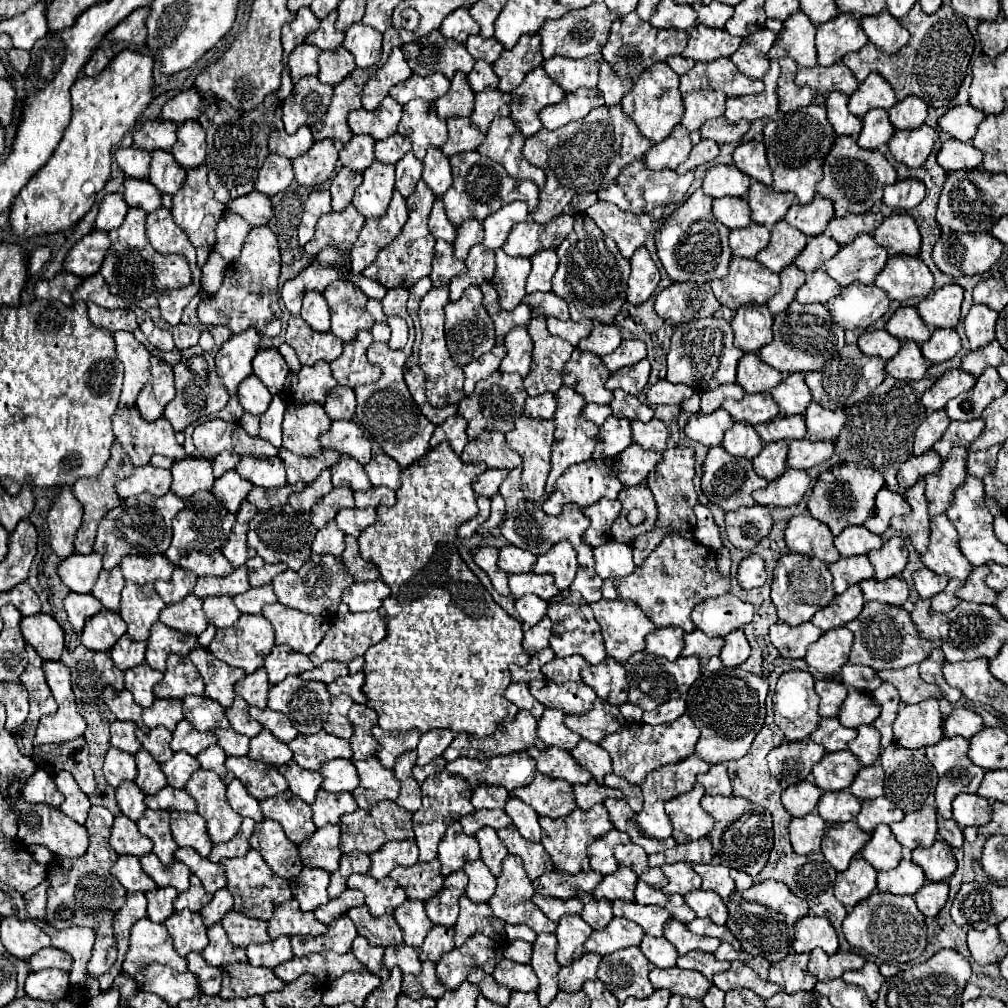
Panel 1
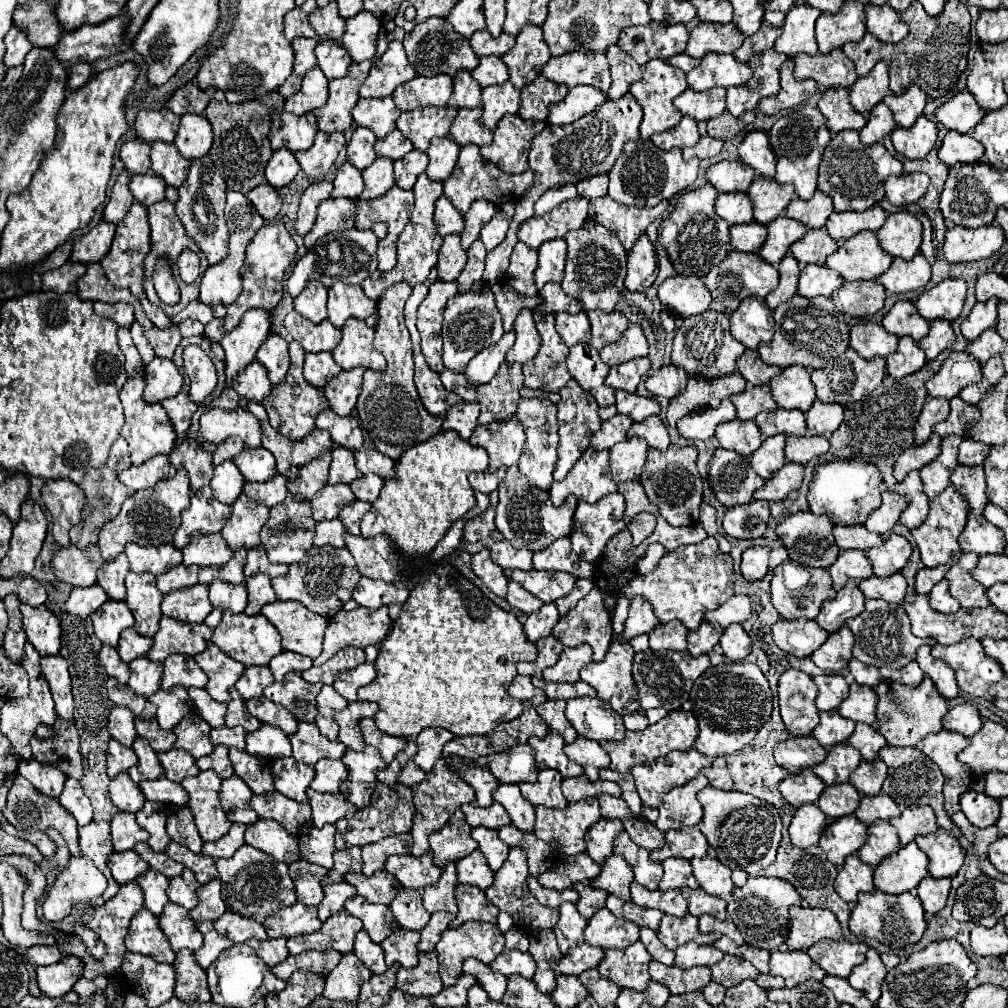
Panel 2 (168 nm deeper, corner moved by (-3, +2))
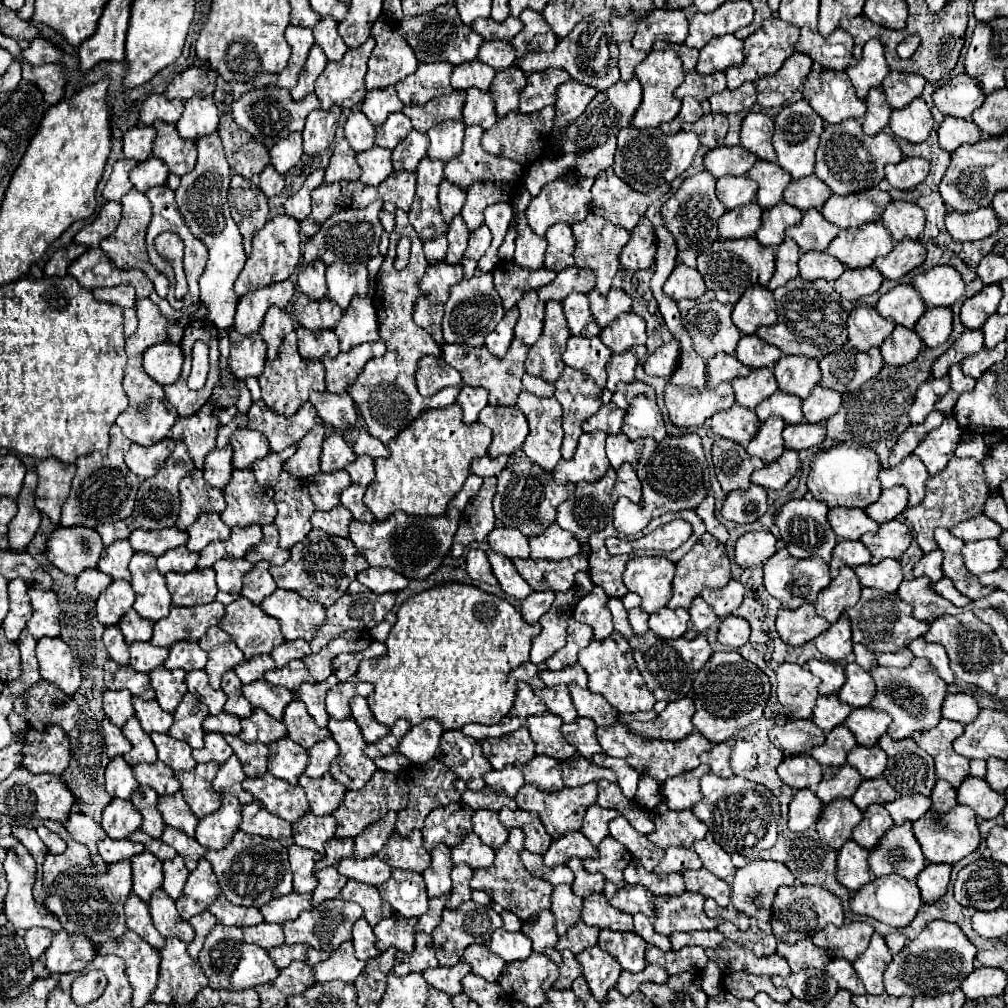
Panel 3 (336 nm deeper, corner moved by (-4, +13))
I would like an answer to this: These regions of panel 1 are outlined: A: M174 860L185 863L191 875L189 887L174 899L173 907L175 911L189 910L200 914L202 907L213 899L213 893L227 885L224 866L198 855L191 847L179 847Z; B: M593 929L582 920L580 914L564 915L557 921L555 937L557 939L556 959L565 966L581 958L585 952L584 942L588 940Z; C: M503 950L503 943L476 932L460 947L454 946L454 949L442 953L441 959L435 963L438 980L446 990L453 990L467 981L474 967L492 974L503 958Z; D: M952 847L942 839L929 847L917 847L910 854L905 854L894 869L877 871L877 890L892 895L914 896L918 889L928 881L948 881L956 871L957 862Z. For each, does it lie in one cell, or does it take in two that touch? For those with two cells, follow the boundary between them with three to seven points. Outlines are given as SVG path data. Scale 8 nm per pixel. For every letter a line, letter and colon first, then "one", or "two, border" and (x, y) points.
A: two, border (191, 874), (193, 873), (212, 894)
B: one
C: one
D: two, border (909, 854), (921, 868), (927, 879)

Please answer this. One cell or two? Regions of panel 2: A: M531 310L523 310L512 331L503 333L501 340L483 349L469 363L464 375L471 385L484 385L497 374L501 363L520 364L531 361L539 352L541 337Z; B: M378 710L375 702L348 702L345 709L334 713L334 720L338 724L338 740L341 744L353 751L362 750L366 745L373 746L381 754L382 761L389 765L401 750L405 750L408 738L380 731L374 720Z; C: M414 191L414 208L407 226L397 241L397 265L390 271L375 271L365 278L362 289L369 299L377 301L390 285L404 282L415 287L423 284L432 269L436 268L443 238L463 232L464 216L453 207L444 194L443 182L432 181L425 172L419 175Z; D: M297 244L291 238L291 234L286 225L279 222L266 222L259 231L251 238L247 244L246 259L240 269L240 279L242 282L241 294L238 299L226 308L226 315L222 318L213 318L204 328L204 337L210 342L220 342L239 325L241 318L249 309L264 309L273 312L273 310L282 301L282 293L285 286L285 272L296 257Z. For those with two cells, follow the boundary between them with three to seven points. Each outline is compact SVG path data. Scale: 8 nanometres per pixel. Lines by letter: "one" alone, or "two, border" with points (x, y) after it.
A: two, border (512, 329), (515, 339), (505, 353), (506, 361)
B: two, border (373, 718), (363, 717), (357, 723), (366, 744)
C: two, border (443, 193), (434, 203), (433, 210), (433, 221), (438, 234), (442, 238)
D: one

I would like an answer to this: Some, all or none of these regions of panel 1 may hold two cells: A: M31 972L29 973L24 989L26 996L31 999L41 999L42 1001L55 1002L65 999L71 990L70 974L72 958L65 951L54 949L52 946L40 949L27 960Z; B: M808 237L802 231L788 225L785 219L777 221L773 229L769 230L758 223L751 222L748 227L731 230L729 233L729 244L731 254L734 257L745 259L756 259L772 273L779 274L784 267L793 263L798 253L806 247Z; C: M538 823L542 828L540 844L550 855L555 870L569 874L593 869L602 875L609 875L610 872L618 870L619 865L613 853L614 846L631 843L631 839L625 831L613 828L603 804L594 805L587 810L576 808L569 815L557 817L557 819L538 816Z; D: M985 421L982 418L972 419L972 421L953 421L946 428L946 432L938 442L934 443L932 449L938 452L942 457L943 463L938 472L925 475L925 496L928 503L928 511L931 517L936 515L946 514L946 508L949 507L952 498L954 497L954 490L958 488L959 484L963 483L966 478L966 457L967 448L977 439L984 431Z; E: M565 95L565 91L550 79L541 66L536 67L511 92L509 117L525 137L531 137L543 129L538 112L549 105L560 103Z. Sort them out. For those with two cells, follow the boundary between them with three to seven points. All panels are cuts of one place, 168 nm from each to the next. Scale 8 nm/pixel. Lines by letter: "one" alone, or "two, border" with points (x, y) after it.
A: two, border (31, 972), (51, 967), (68, 972)
B: two, border (771, 230), (769, 242), (755, 257)
C: two, border (612, 828), (594, 839), (587, 846), (586, 854), (591, 868)
D: two, border (966, 448), (964, 446), (955, 446), (946, 455), (944, 460)
E: one

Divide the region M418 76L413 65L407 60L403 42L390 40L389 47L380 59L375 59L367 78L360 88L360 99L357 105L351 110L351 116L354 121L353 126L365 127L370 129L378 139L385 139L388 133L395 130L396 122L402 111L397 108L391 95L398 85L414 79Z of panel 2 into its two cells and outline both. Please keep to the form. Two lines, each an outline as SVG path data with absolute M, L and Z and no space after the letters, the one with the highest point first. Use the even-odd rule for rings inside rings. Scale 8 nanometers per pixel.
M390 40L389 47L380 59L375 59L367 78L360 88L360 98L391 96L398 85L418 76L407 60L403 42Z
M391 96L384 98L360 98L351 110L353 126L370 129L378 139L385 139L395 130L402 111L397 108Z

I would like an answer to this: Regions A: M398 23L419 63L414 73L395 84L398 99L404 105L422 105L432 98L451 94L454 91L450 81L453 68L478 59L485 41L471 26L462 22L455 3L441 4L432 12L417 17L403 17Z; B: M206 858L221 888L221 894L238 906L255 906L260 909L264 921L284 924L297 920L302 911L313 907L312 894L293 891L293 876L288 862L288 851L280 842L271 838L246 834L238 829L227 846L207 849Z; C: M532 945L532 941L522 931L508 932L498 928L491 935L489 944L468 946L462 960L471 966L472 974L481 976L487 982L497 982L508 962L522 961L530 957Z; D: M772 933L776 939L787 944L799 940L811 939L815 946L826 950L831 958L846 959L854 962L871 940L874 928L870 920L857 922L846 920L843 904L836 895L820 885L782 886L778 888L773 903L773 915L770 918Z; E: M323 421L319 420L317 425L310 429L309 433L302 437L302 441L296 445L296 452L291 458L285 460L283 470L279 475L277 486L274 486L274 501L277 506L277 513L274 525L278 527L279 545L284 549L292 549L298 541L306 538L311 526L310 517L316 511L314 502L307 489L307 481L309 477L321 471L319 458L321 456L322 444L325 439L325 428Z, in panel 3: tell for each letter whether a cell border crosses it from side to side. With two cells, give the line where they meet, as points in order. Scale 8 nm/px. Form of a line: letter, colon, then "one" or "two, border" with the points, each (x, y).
A: two, border (419, 63), (449, 61), (454, 66)
B: two, border (293, 891), (286, 895), (275, 897), (259, 908)
C: two, border (487, 945), (494, 953), (507, 962)
D: two, border (846, 920), (840, 926), (827, 924), (811, 939)
E: two, border (283, 470), (285, 469), (292, 475), (307, 480)

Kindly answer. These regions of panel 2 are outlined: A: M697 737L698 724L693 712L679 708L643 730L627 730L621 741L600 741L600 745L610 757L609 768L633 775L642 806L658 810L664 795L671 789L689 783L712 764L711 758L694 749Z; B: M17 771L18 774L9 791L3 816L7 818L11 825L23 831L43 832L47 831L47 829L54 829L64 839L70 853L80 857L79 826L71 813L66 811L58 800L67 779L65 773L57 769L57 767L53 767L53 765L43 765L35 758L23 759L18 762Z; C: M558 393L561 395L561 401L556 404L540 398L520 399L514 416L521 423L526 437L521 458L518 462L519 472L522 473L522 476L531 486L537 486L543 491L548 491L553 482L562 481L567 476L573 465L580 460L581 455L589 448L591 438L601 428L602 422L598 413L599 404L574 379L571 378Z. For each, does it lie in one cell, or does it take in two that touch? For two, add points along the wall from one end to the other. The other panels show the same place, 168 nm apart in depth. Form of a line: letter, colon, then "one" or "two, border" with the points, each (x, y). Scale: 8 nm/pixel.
A: two, border (693, 748), (673, 750), (665, 756), (658, 756), (649, 764), (637, 764), (631, 772)
B: two, border (17, 774), (26, 778), (38, 792), (57, 799)
C: two, border (556, 404), (557, 412), (555, 415), (558, 425), (557, 458), (551, 476), (554, 481)

